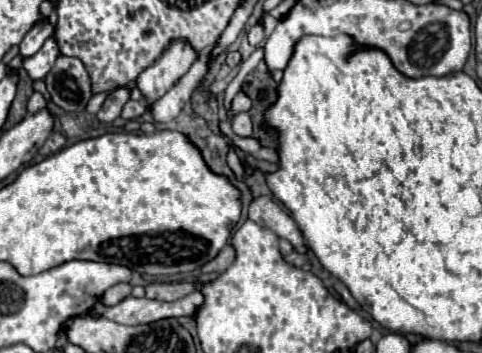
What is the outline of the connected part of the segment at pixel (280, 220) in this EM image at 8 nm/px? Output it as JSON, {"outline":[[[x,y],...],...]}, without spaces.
{"outline":[[[260,196],[250,204],[250,212],[248,212],[250,220],[254,220],[256,224],[262,224],[270,230],[274,230],[274,234],[278,234],[280,238],[286,238],[296,252],[306,254],[308,248],[304,244],[302,232],[298,230],[296,222],[268,196]]]}

